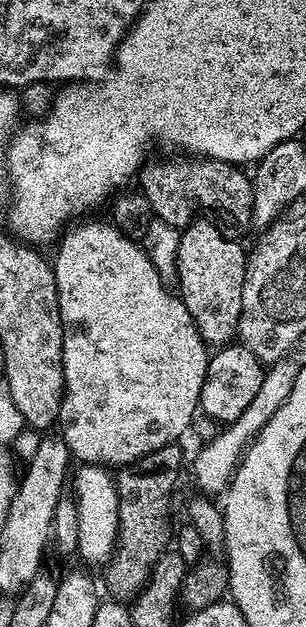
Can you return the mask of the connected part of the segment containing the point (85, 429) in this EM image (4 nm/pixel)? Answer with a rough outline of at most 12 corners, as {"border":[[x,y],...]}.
{"border":[[114,222],[53,258],[61,436],[123,469],[182,440],[205,344]]}

